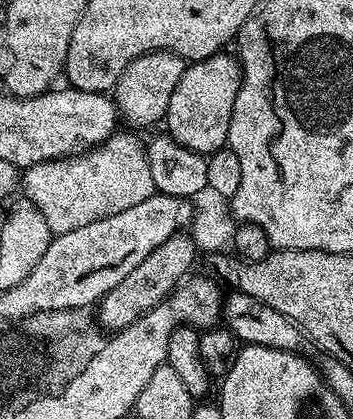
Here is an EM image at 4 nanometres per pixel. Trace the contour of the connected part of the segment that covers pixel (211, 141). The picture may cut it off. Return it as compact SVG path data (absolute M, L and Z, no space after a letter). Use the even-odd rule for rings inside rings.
M218 54L206 60L192 61L186 67L179 86L167 102L163 121L168 135L187 150L208 154L218 152L229 143L231 110L235 110L235 98L241 85L241 66L236 55Z

